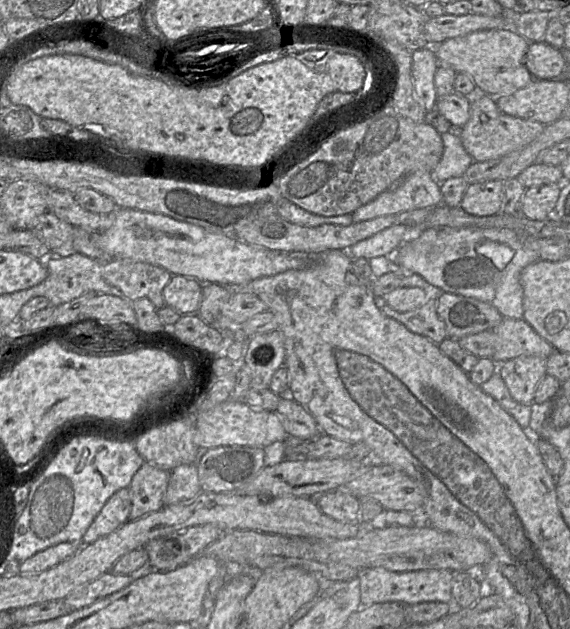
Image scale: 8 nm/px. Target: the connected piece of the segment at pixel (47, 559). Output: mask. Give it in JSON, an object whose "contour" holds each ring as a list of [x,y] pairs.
{"contour":[[[63,542],[37,552],[21,562],[20,574],[38,574],[72,557],[82,546],[81,543]]]}

